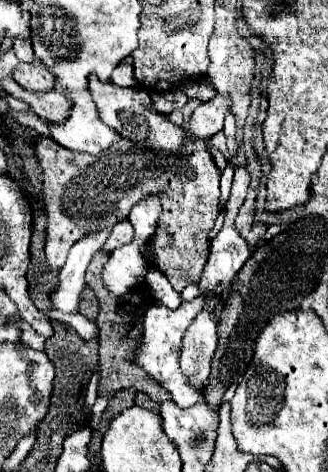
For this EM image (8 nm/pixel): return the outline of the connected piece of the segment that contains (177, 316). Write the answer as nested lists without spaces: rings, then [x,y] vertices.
[[[196,297],[190,303],[182,303],[178,309],[168,309],[157,300],[151,303],[152,305],[144,313],[140,343],[132,357],[132,363],[142,367],[154,381],[158,381],[170,393],[170,399],[182,409],[188,409],[194,403],[190,401],[190,385],[186,383],[180,371],[180,349],[182,349],[180,345],[182,345],[182,335],[190,327],[190,321],[202,311],[202,303],[204,303],[202,297]]]

